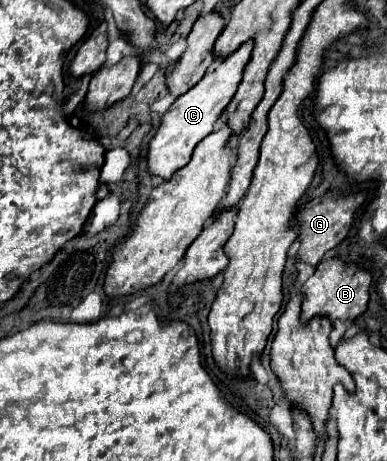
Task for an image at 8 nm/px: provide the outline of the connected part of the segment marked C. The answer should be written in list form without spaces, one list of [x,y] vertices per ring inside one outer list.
[[[251,41],[245,43],[243,47],[239,47],[233,55],[229,55],[229,59],[223,59],[215,67],[213,73],[205,75],[195,87],[191,87],[185,95],[181,95],[169,107],[169,111],[161,119],[161,127],[157,129],[155,137],[149,141],[149,149],[147,149],[147,169],[153,177],[171,179],[173,171],[177,171],[177,169],[185,167],[185,163],[189,163],[195,145],[213,131],[217,117],[233,99],[237,85],[241,81],[241,71],[247,65],[249,57],[251,57]]]

